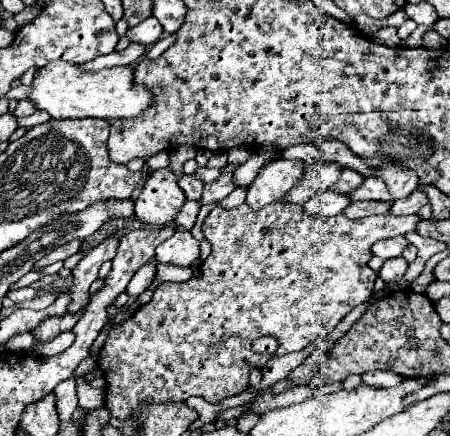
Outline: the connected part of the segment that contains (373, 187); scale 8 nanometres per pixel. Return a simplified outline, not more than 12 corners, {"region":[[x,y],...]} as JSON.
{"region":[[368,177],[352,201],[392,201],[380,177]]}

